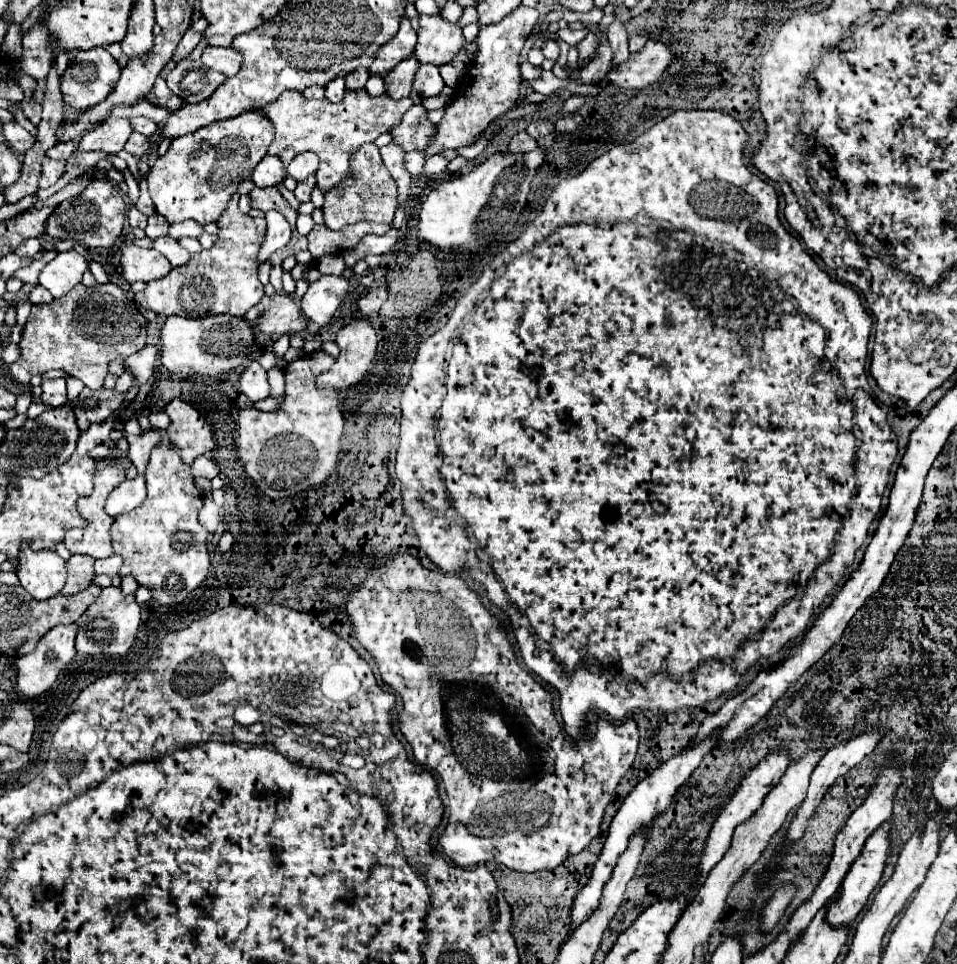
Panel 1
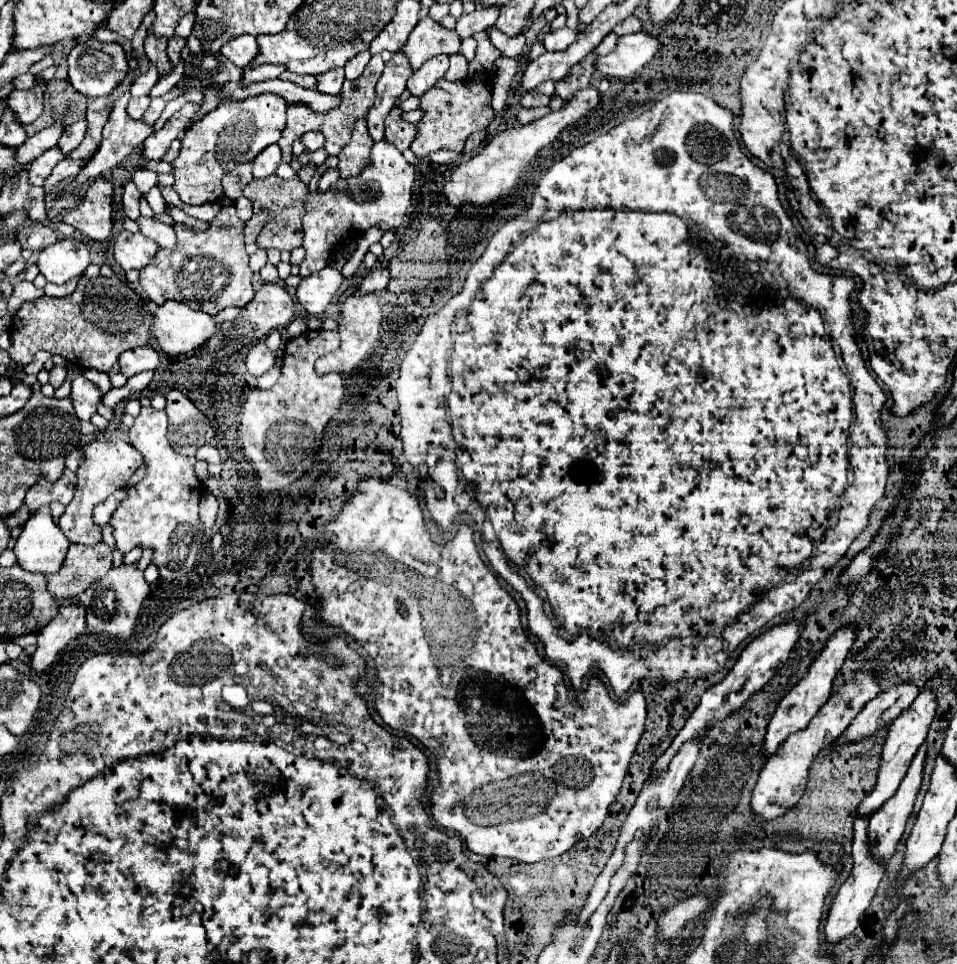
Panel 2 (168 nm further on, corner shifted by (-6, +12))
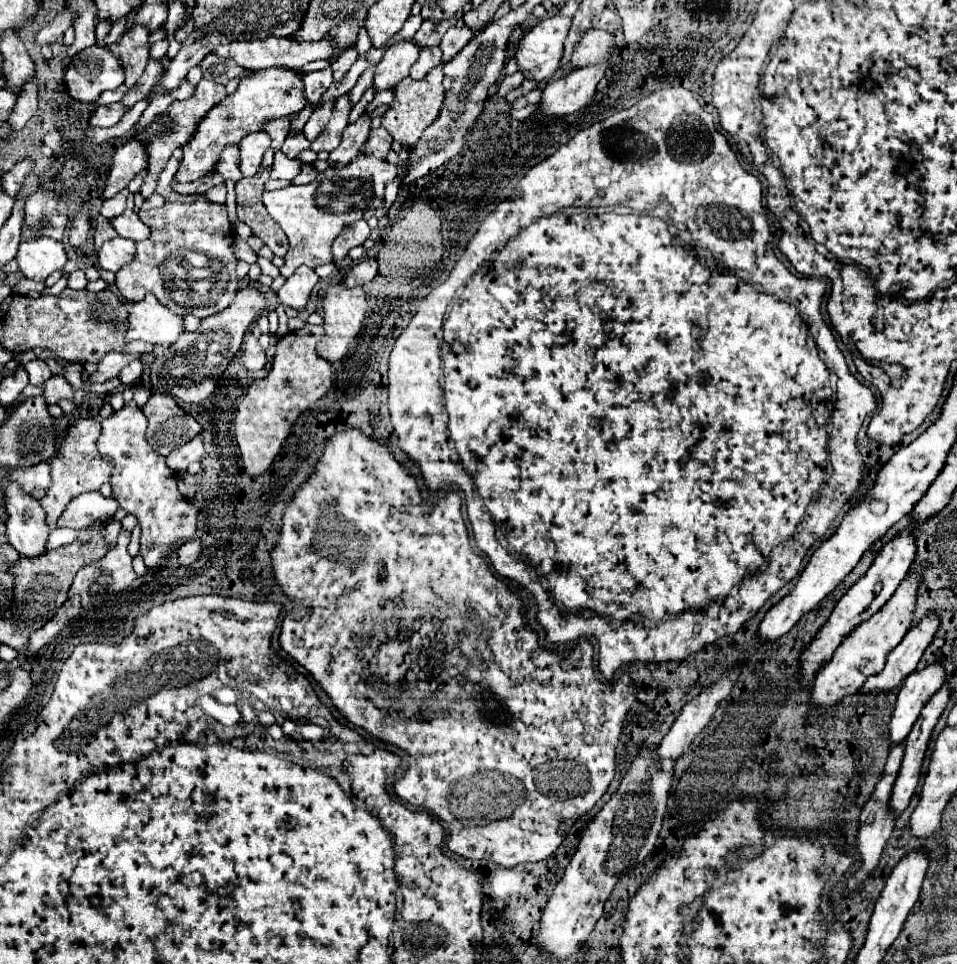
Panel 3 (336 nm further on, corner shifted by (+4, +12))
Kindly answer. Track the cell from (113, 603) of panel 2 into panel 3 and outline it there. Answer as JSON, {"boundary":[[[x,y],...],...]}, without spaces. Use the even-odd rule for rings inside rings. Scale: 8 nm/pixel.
{"boundary":[[[120,533],[116,547],[110,549],[104,559],[78,571],[68,591],[68,597],[78,595],[84,609],[92,609],[96,601],[106,593],[124,593],[136,579],[136,573],[132,569],[132,557],[128,553],[128,543],[130,535]]]}

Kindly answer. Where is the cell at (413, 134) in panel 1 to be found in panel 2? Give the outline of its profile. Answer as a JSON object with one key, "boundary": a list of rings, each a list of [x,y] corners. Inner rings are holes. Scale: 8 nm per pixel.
{"boundary":[[[394,107],[390,111],[390,115],[386,117],[386,133],[384,133],[384,139],[388,143],[392,143],[398,151],[406,151],[416,135],[416,127],[412,123],[406,123],[402,121],[402,111],[398,107]]]}

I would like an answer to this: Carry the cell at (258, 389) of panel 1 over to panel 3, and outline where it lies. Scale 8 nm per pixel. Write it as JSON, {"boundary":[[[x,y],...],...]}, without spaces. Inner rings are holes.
{"boundary":[[[246,333],[244,347],[242,347],[242,361],[248,371],[258,371],[266,365],[266,353],[260,347],[258,339],[252,333]]]}

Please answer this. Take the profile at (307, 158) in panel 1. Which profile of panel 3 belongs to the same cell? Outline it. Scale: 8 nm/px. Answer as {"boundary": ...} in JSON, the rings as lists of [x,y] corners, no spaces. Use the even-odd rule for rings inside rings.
{"boundary":[[[326,103],[324,107],[320,107],[320,109],[310,117],[310,121],[304,125],[304,131],[302,131],[306,139],[314,141],[314,139],[320,135],[320,131],[324,129],[324,125],[326,125],[326,123],[328,123],[328,119],[330,119],[332,105],[334,105],[334,103]]]}

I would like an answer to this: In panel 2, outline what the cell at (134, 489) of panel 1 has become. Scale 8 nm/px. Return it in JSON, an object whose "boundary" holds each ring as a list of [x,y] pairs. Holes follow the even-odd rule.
{"boundary":[[[118,489],[118,491],[116,491],[112,497],[108,497],[104,503],[96,505],[94,511],[92,511],[94,523],[96,523],[96,525],[106,525],[106,523],[110,521],[110,515],[112,515],[114,509],[118,507],[118,503],[120,503],[122,499],[126,499],[126,495],[128,495],[126,489]]]}

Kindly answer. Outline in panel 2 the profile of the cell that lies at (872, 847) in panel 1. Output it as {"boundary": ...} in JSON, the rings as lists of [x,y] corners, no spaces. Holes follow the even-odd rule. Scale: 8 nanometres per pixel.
{"boundary":[[[926,743],[920,745],[920,751],[916,753],[916,759],[912,759],[912,767],[908,767],[908,775],[902,779],[896,795],[892,795],[892,799],[888,799],[888,803],[884,803],[884,807],[880,807],[880,811],[876,811],[876,815],[870,817],[870,839],[872,839],[872,853],[876,855],[876,859],[884,859],[888,861],[894,851],[896,851],[896,845],[904,833],[904,827],[906,827],[906,821],[914,809],[914,801],[916,801],[916,795],[918,795],[918,789],[920,789],[920,783],[922,783],[922,769],[924,769],[924,755],[926,755]]]}

